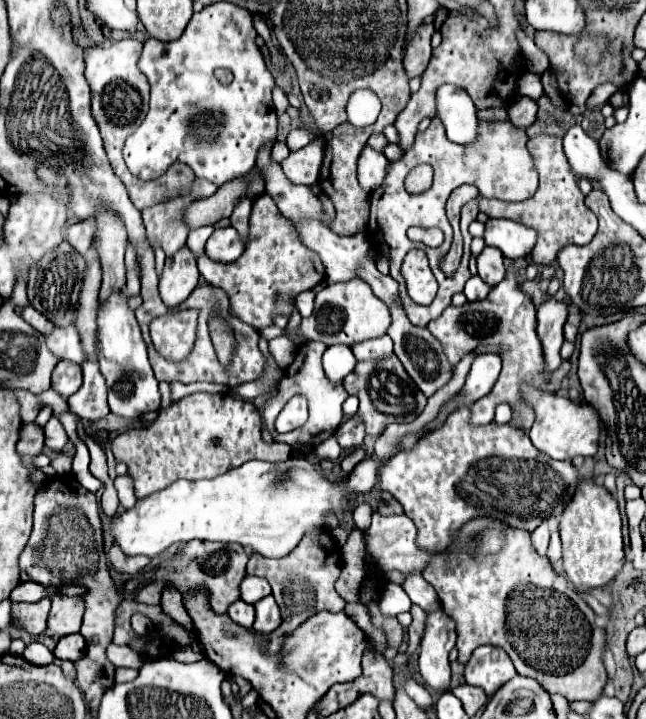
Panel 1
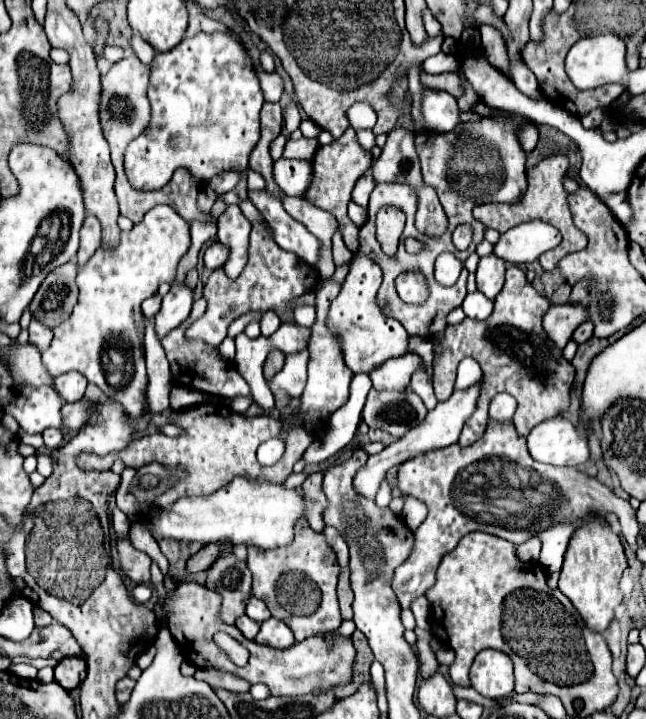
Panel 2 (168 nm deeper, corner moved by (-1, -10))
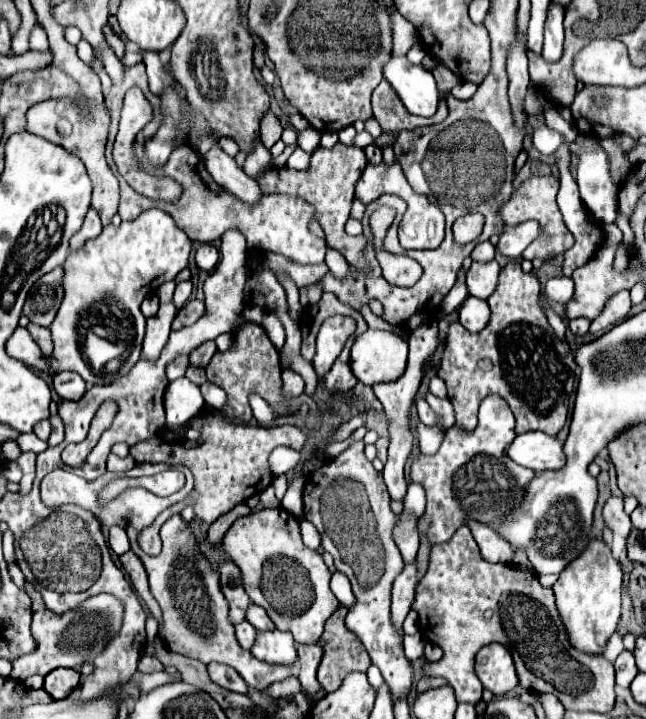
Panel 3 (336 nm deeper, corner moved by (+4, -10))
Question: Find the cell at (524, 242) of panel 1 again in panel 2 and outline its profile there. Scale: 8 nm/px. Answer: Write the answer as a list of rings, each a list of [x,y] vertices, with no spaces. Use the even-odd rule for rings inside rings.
[[[531,221],[501,233],[493,253],[513,265],[525,265],[539,259],[545,251],[561,243],[561,233],[543,221]]]

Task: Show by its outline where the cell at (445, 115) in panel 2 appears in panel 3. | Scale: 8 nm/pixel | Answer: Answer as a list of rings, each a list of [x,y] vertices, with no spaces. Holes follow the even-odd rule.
[[[392,55],[382,65],[382,73],[412,115],[432,117],[436,113],[440,93],[428,69],[424,69],[422,65],[410,63],[406,55],[402,57]]]

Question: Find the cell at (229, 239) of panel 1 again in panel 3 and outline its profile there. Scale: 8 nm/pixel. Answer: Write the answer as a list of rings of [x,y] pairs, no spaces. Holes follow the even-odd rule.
[[[204,243],[196,249],[196,265],[202,269],[202,271],[212,271],[218,263],[218,249],[210,243]]]

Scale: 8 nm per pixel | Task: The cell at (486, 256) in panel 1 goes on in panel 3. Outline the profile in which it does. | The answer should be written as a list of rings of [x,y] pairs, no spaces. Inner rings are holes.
[[[496,261],[472,263],[472,267],[466,273],[468,293],[478,299],[488,299],[494,293],[494,287],[498,285],[498,273],[500,265]]]

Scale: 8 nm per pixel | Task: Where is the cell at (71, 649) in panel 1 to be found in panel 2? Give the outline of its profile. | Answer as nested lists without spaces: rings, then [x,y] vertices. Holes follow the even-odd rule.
[[[65,657],[55,667],[55,681],[61,683],[63,689],[75,689],[85,675],[85,659],[81,657]]]

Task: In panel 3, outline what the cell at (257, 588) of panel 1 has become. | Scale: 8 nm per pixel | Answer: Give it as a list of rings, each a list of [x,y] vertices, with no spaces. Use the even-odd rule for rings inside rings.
[[[250,605],[248,613],[246,613],[246,621],[250,621],[258,631],[272,631],[274,623],[270,621],[270,617],[266,615],[266,611],[258,605]]]

